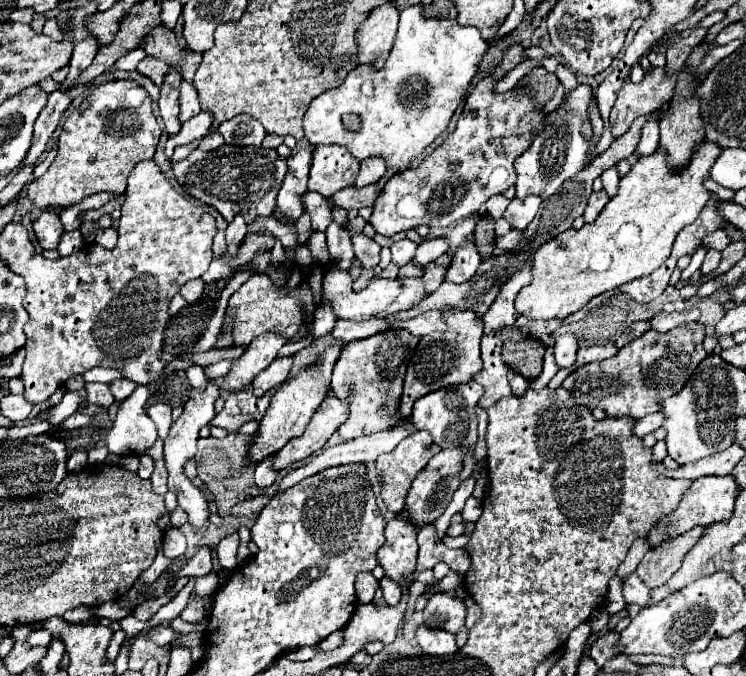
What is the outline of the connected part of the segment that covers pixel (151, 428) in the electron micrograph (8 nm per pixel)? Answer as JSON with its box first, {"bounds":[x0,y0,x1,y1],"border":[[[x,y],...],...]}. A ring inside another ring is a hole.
{"bounds":[105,386,157,456],"border":[[[137,386],[135,392],[125,400],[125,402],[137,402],[139,406],[121,406],[123,408],[123,414],[119,412],[115,422],[113,422],[113,428],[107,430],[107,438],[105,438],[105,446],[111,454],[117,454],[117,456],[141,456],[143,452],[147,452],[155,442],[157,442],[157,428],[153,424],[153,420],[147,416],[145,412],[145,402],[149,398],[149,392],[145,386]]]}

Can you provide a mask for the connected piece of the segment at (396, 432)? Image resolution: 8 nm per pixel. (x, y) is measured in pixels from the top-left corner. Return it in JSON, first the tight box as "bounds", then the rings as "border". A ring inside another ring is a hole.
{"bounds":[277,422,415,492],"border":[[[409,422],[409,424],[403,424],[399,428],[391,428],[385,432],[361,436],[361,438],[331,446],[331,448],[323,450],[321,454],[315,454],[311,458],[311,462],[307,462],[305,466],[295,468],[285,478],[281,478],[281,482],[277,484],[277,492],[283,492],[283,490],[299,484],[301,480],[305,480],[307,476],[313,476],[313,474],[317,474],[325,468],[331,468],[331,466],[341,466],[341,464],[349,464],[349,462],[371,464],[379,454],[391,452],[411,432],[415,432],[415,426]]]}

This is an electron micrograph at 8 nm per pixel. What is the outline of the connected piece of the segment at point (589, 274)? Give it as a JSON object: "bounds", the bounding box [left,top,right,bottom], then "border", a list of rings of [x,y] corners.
{"bounds":[515,142,721,320],"border":[[[703,142],[699,146],[699,150],[695,152],[695,156],[691,158],[689,166],[681,174],[675,174],[673,170],[667,168],[665,152],[661,148],[657,148],[657,152],[651,156],[639,158],[637,164],[633,164],[633,168],[629,170],[629,174],[625,174],[619,180],[617,194],[607,202],[607,206],[601,210],[601,214],[597,216],[595,222],[585,224],[579,230],[569,228],[569,230],[561,232],[559,236],[555,236],[553,240],[545,242],[535,252],[533,280],[531,280],[531,284],[527,284],[525,288],[519,290],[519,294],[515,298],[515,310],[521,316],[527,316],[531,320],[567,318],[569,314],[577,312],[587,302],[591,302],[595,296],[599,296],[607,290],[615,290],[631,280],[649,276],[653,270],[657,270],[671,254],[675,236],[699,216],[705,202],[709,200],[709,196],[707,196],[709,192],[703,188],[703,180],[709,176],[709,168],[713,166],[719,152],[721,152],[719,146]]]}

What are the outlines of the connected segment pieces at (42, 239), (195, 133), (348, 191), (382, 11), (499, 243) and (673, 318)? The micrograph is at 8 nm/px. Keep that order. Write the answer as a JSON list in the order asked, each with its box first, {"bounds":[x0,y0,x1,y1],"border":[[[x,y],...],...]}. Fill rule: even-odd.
[{"bounds":[33,212,63,248],"border":[[[43,212],[33,222],[33,232],[41,244],[41,248],[57,248],[59,238],[63,234],[63,224],[55,212]]]},{"bounds":[165,112,213,158],"border":[[[201,112],[201,114],[193,116],[191,120],[183,122],[181,130],[179,130],[177,134],[171,134],[171,136],[167,138],[167,144],[165,144],[165,156],[171,158],[175,146],[189,144],[189,142],[193,142],[195,138],[203,138],[203,136],[207,136],[211,124],[213,124],[213,118],[211,118],[211,114],[207,114],[207,112]]]},{"bounds":[333,186,379,210],"border":[[[347,186],[339,192],[335,192],[333,196],[333,202],[335,206],[341,206],[345,210],[351,210],[351,208],[363,208],[363,206],[373,206],[375,198],[379,196],[379,190],[377,186],[365,186],[365,188],[357,188],[357,186]]]},{"bounds":[355,2,399,68],"border":[[[393,2],[375,8],[375,12],[363,20],[363,26],[359,26],[359,32],[355,34],[359,64],[373,64],[377,68],[387,58],[393,46],[397,24],[399,12],[395,10]]]},{"bounds":[493,230,523,254],"border":[[[509,230],[507,234],[495,238],[495,250],[493,252],[501,254],[501,250],[513,250],[513,248],[517,248],[521,244],[521,240],[523,240],[523,232]]]},{"bounds":[651,310,699,332],"border":[[[691,310],[691,312],[659,312],[653,316],[651,320],[651,328],[657,332],[667,332],[675,326],[681,326],[685,322],[695,322],[699,320],[699,310]]]}]

